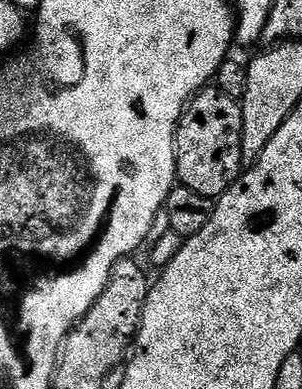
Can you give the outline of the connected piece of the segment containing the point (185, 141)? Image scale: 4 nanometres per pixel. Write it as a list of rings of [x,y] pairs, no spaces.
[[[213,85],[206,87],[204,91],[198,91],[185,106],[185,111],[177,123],[175,153],[180,186],[214,201],[220,199],[241,176],[242,141],[243,113],[240,102],[227,97],[227,93],[218,91]]]

